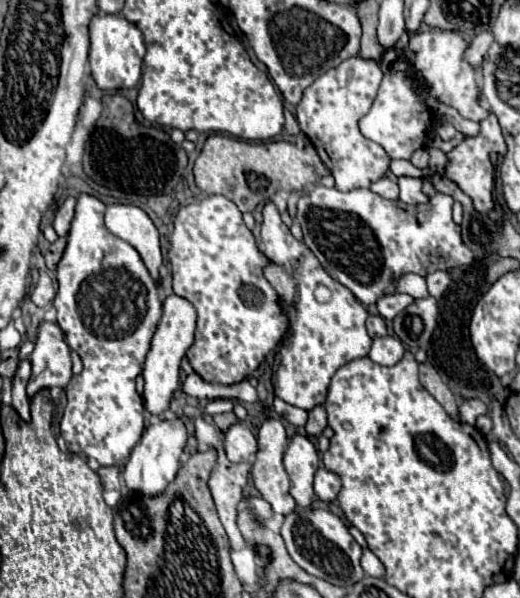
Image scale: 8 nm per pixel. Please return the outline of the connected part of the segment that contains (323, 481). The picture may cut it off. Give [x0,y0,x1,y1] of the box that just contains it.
[314,467,340,503]

